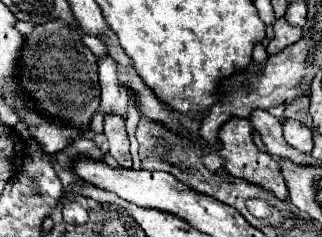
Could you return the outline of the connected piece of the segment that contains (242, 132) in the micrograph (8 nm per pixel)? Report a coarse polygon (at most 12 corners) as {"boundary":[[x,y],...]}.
{"boundary":[[240,118],[220,128],[230,176],[288,198],[278,160],[252,142]]}

